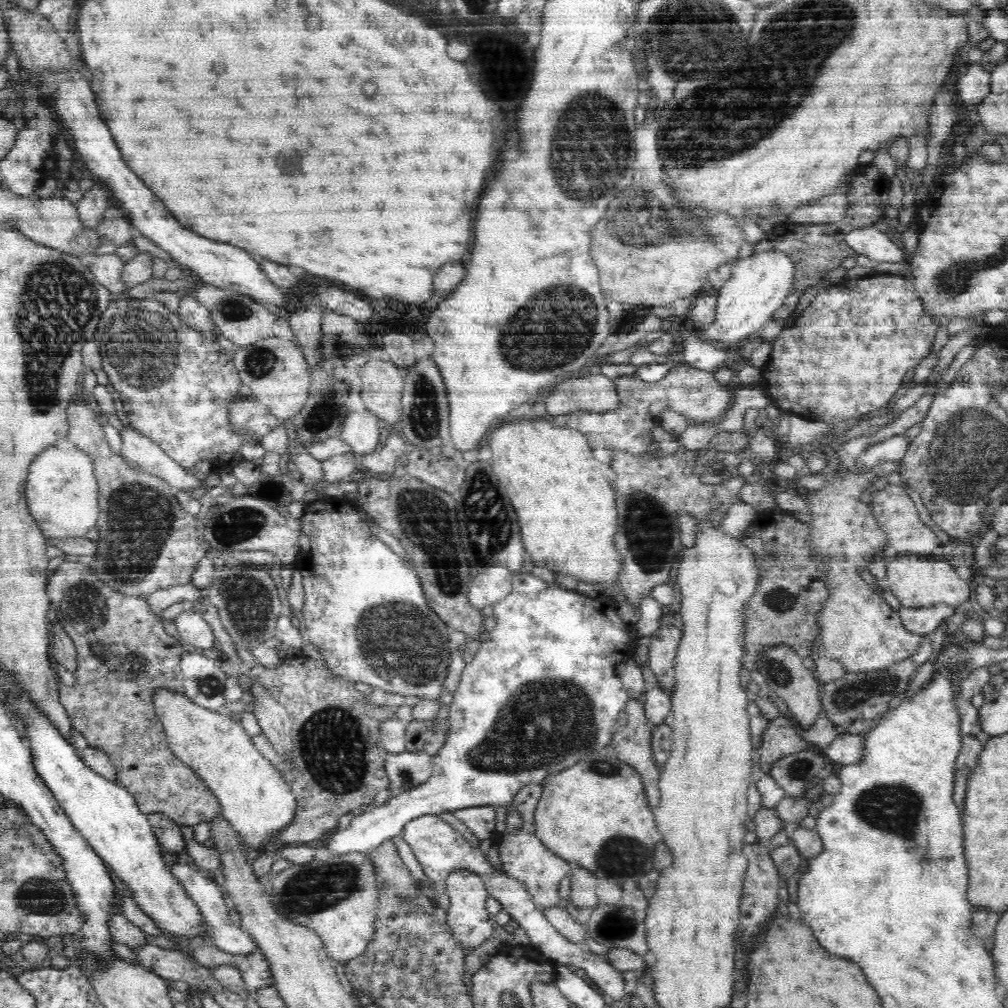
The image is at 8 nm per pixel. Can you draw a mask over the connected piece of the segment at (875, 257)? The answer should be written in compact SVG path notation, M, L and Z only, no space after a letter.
M875 226L854 228L845 236L845 243L856 253L864 254L872 263L901 262L904 250L888 240L884 232L878 232Z

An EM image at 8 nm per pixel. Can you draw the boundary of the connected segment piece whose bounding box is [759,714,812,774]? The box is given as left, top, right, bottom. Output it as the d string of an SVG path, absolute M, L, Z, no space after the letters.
M778 714L778 718L769 722L763 732L759 766L764 774L769 774L772 765L783 756L811 748L812 745L802 740L802 735L798 735L794 723L783 714Z

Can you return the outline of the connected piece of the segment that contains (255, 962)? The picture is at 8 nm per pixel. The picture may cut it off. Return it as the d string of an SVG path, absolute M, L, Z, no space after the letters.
M256 948L254 952L250 952L238 964L238 969L242 979L244 979L244 985L246 985L246 991L252 996L263 987L274 986L274 978L270 973L270 965L266 963L266 957L262 955L262 951Z

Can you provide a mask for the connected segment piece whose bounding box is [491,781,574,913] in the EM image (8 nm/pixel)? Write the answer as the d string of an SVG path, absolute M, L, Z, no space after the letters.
M534 782L527 784L520 789L520 792L513 798L513 812L519 812L522 817L521 827L517 830L510 830L506 827L506 817L510 812L510 807L496 806L496 828L492 832L493 844L498 847L499 857L502 861L504 872L518 882L524 883L530 892L535 907L542 913L546 908L552 906L563 906L560 902L558 885L565 876L570 876L574 865L562 857L556 856L544 843L536 836L534 824L534 811L543 791L544 782Z

